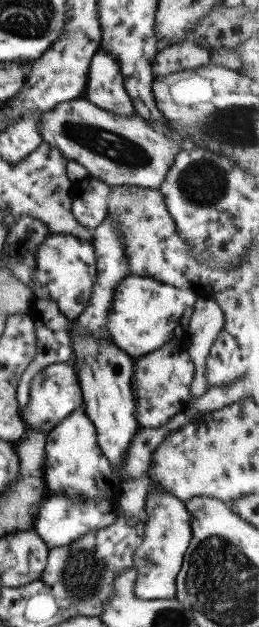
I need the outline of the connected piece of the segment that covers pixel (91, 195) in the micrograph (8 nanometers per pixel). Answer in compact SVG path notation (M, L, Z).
M94 177L73 183L70 189L72 215L86 229L94 229L107 217L111 186Z

